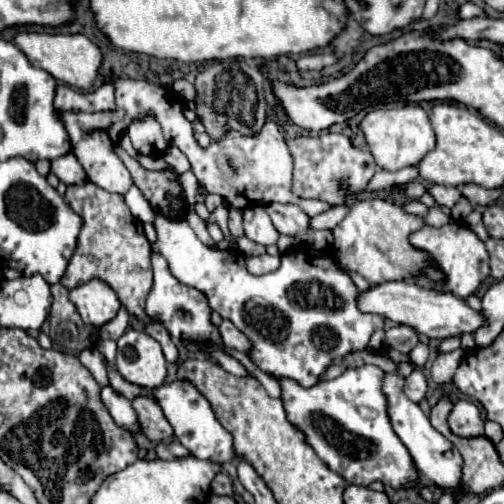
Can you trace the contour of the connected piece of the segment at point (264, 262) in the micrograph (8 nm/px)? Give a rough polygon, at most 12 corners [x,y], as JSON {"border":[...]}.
{"border":[[247,257],[247,269],[253,275],[271,273],[281,257]]}

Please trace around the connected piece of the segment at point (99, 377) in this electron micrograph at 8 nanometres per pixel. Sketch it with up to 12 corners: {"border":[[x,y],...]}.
{"border":[[97,349],[79,355],[81,363],[93,373],[95,381],[109,385],[107,367]]}

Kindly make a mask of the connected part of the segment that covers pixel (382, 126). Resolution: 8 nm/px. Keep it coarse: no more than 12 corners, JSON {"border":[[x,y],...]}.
{"border":[[421,105],[373,109],[361,121],[381,169],[417,165],[435,133]]}

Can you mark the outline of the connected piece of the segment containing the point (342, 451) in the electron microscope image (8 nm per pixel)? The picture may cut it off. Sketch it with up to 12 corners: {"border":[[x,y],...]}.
{"border":[[379,367],[309,389],[279,379],[289,423],[345,481],[413,489]]}

